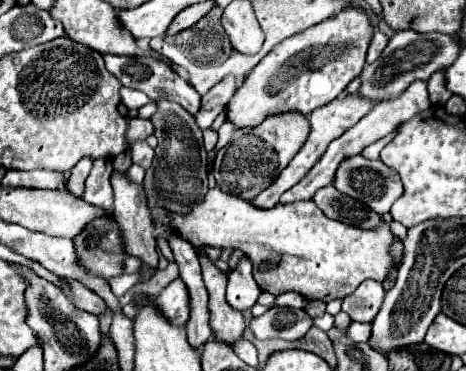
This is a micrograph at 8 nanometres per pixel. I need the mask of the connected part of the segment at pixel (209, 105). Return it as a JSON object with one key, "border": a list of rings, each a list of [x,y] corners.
{"border":[[[226,76],[226,80],[218,82],[204,98],[202,98],[202,108],[196,114],[196,124],[206,130],[214,122],[214,118],[224,110],[224,106],[230,102],[230,98],[236,92],[236,80],[234,76]]]}

